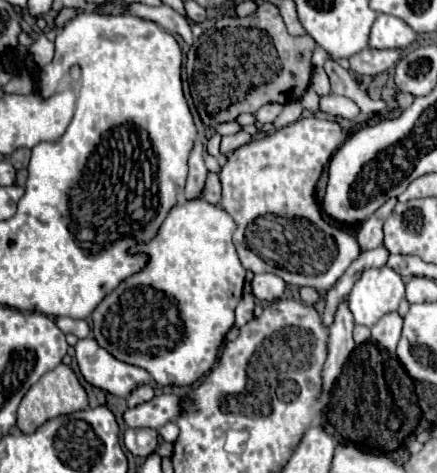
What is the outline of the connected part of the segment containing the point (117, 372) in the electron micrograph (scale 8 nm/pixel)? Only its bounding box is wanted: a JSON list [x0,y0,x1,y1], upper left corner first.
[75,337,150,397]

